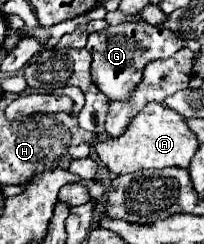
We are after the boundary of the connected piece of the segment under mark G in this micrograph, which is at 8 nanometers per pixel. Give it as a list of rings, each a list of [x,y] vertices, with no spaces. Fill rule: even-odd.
[[[120,23],[116,27],[106,27],[88,37],[86,49],[92,53],[92,81],[110,101],[128,101],[130,93],[138,87],[144,67],[154,59],[172,57],[184,43],[172,31],[138,23]]]

